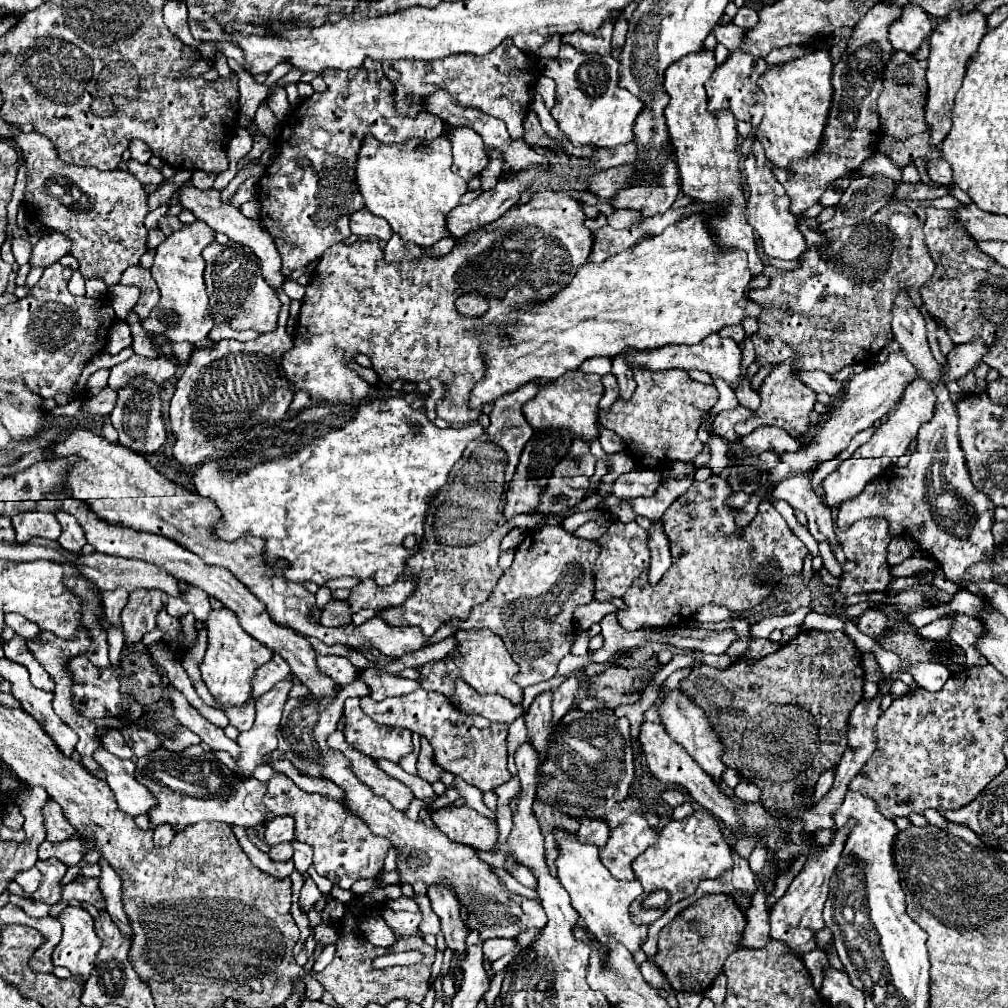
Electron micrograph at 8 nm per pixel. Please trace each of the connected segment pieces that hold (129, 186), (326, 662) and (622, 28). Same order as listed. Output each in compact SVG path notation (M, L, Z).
M37 133L15 139L21 159L27 167L27 187L23 203L37 209L35 219L73 241L69 255L79 261L83 279L97 277L105 285L117 285L123 271L139 263L145 253L147 229L143 219L149 213L149 193L143 183L127 171L99 171L63 163L49 139Z
M317 655L317 667L323 675L329 675L337 685L351 683L357 677L357 669L349 663L345 657L335 657L335 655Z
M619 19L615 23L615 31L613 31L613 41L611 41L611 47L613 49L621 49L623 43L625 43L625 35L627 35L627 19Z

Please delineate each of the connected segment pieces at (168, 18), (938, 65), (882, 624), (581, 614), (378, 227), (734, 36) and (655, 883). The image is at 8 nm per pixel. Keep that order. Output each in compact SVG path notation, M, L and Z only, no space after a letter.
M167 1L163 7L163 21L167 25L167 29L185 45L189 47L197 47L199 43L191 37L189 33L189 25L187 25L187 9L185 5L177 3L177 1Z
M975 9L969 13L953 11L949 15L947 23L939 23L929 37L929 45L931 45L931 55L927 59L929 61L929 69L927 69L927 85L929 87L927 87L927 103L923 109L923 117L929 125L929 135L931 135L929 147L937 147L945 139L945 135L951 127L949 113L953 107L955 91L961 87L967 61L977 51L985 33L987 33L987 19L981 11Z
M867 609L863 613L863 617L859 619L859 631L863 631L865 635L873 637L873 639L879 639L881 635L889 633L889 625L887 625L887 617L883 611L877 611L877 609Z
M593 600L590 604L579 606L573 614L574 622L578 623L580 629L589 630L594 623L609 613L616 614L618 609L609 602L598 602Z
M363 209L351 215L351 233L357 237L377 237L379 241L387 241L393 231L385 219Z
M729 23L729 25L717 25L711 33L713 33L715 39L717 39L721 45L725 45L729 51L735 51L735 49L741 45L741 39L743 39L745 29Z
M699 809L681 821L669 821L661 827L657 843L631 865L635 879L643 885L643 893L629 905L629 915L633 915L633 923L651 925L667 911L667 907L693 895L699 881L717 879L725 869L731 869L731 853L715 817Z

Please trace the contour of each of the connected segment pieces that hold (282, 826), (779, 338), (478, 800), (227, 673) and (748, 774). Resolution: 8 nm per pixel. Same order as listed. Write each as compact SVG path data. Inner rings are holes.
M273 817L265 829L265 843L269 845L277 845L283 841L291 841L293 839L293 819L291 817Z
M887 203L873 217L853 227L825 231L825 237L829 239L831 245L829 249L825 247L825 251L813 251L813 247L809 247L801 257L801 265L797 269L775 275L767 289L749 291L749 299L765 307L765 311L757 317L759 329L751 337L755 347L755 363L759 367L777 365L795 357L793 361L795 369L803 371L819 369L829 375L837 373L847 365L863 363L865 359L875 357L885 347L885 343L893 339L891 309L895 297L901 291L907 291L913 305L921 307L919 287L925 281L929 281L929 277L935 271L935 263L925 247L921 223L907 205Z
M455 777L455 789L459 791L461 797L465 797L465 805L473 807L475 811L481 811L481 813L483 813L485 817L489 817L489 819L495 819L495 813L489 811L489 809L483 805L483 793L481 793L477 787L473 787L473 785L465 783L465 781L461 781L459 777Z
M227 609L211 611L209 619L205 621L205 629L209 633L209 647L207 647L205 659L199 665L201 679L207 685L207 689L211 691L211 695L219 701L221 709L241 707L251 697L249 679L255 675L255 671L261 665L265 665L273 657L273 651L269 651L267 647L263 647L255 639L251 639L241 629L237 617Z
M801 631L779 651L755 661L753 665L747 665L743 659L725 671L699 665L687 679L681 681L681 689L707 711L713 729L725 745L723 763L761 789L761 805L765 809L789 813L805 807L819 775L839 763L847 747L849 713L857 701L863 699L863 677L865 671L861 669L861 653L853 639L849 639L843 631ZM797 787L805 787L807 793L803 797L795 797Z

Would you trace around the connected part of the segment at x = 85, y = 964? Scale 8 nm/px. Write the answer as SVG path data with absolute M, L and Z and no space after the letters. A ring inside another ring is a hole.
M67 905L59 921L63 925L63 939L53 951L53 963L67 967L71 975L85 983L93 969L95 953L101 947L101 939L93 929L93 917L79 905Z

